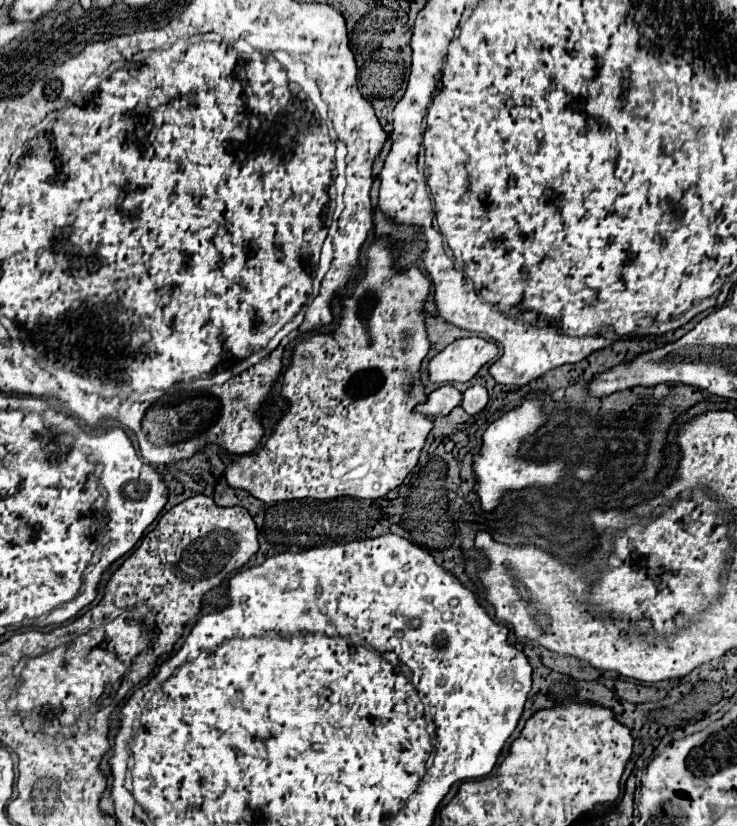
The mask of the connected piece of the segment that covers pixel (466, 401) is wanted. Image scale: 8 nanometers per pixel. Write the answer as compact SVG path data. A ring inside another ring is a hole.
M479 384L471 386L469 390L465 390L463 394L463 402L461 402L461 408L467 412L467 414L477 414L485 408L489 396L487 396L487 390Z

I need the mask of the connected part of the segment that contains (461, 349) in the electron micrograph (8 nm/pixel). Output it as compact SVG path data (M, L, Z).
M485 338L455 340L429 362L429 380L437 384L469 382L497 354L497 344Z

